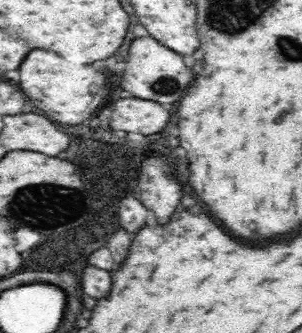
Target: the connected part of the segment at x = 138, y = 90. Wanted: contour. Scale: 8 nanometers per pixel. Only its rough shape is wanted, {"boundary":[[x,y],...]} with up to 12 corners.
{"boundary":[[149,33],[131,40],[121,86],[171,104],[193,74]]}

